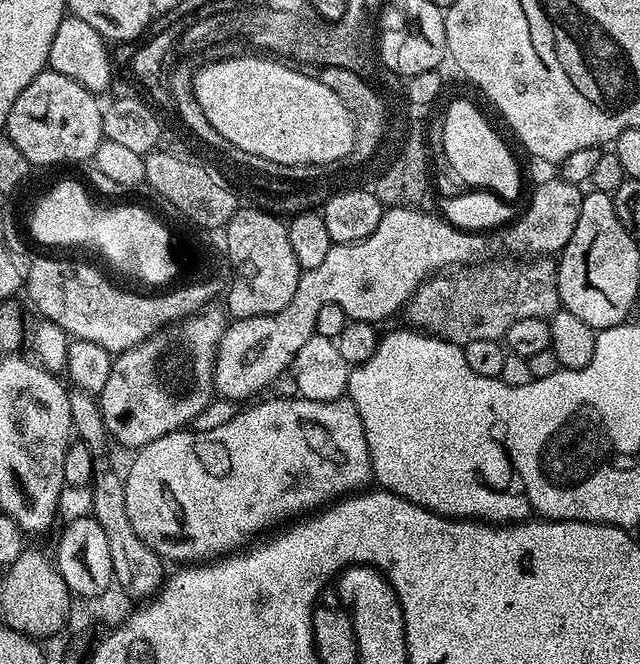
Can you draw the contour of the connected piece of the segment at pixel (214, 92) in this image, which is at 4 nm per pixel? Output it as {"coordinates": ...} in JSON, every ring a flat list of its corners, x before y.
{"coordinates":[[232,54,225,60,213,59,205,68,197,67,192,92,210,126,221,132,222,138,234,142,238,150,246,150,246,154,258,154,258,158,316,160,344,156,344,152,348,152,348,144,352,144,352,124,348,124,351,115,345,107,341,107,338,94,334,94,330,86,322,86,320,79,307,71,297,70,264,54,252,55,256,56]]}

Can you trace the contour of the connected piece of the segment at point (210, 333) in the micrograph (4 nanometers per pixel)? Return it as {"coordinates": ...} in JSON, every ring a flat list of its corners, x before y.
{"coordinates":[[209,306,197,315,185,316,184,319,177,320,175,324,169,324,168,327,161,328,159,332,155,332,150,338,138,342,138,346,134,346,130,350,119,353,119,355,113,359,110,378,106,378,106,386,102,386,102,390,98,393,100,413,104,416,104,430,113,441,117,440,124,448,139,450,145,448,147,444,154,442,160,436,187,429,198,414,202,411,209,411,210,405,214,399,214,385,212,379,214,378,214,370,216,369,216,351,218,350,220,339,226,327,225,313,221,311,221,309,220,312,216,309,216,306]]}

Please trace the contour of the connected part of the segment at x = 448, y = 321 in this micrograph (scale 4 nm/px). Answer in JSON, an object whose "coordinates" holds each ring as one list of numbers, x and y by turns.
{"coordinates":[[489,259,429,276,402,309,408,315,407,323,429,336,463,346,482,338,500,340,522,318,548,320,561,311,555,259,508,259,512,260]]}

